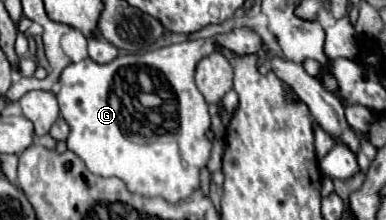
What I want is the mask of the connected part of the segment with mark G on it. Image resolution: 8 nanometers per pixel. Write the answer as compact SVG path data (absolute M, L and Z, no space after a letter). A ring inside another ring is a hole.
M235 28L229 34L219 34L207 40L187 40L181 44L149 50L145 54L119 54L109 64L97 64L91 58L79 64L69 64L59 76L61 88L57 92L61 116L69 124L67 148L85 162L89 172L103 178L115 176L123 180L127 190L133 194L141 194L145 198L161 196L169 204L179 204L187 200L199 188L199 174L207 166L213 148L207 138L207 132L211 130L209 106L195 84L195 66L201 58L209 56L215 50L215 42L237 54L261 52L263 48L261 36L255 34L251 28ZM141 70L147 72L153 80L153 96L157 96L157 102L161 104L143 104L145 98L141 96L145 94L137 84L137 72Z

